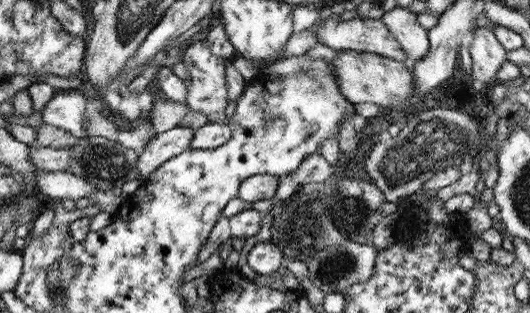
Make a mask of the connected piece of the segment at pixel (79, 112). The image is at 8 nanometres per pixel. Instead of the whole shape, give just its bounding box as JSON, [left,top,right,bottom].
[39,89,85,138]

